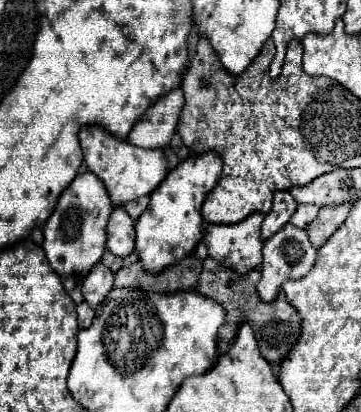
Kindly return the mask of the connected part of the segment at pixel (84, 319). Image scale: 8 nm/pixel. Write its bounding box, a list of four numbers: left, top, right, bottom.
[77,302,95,330]

